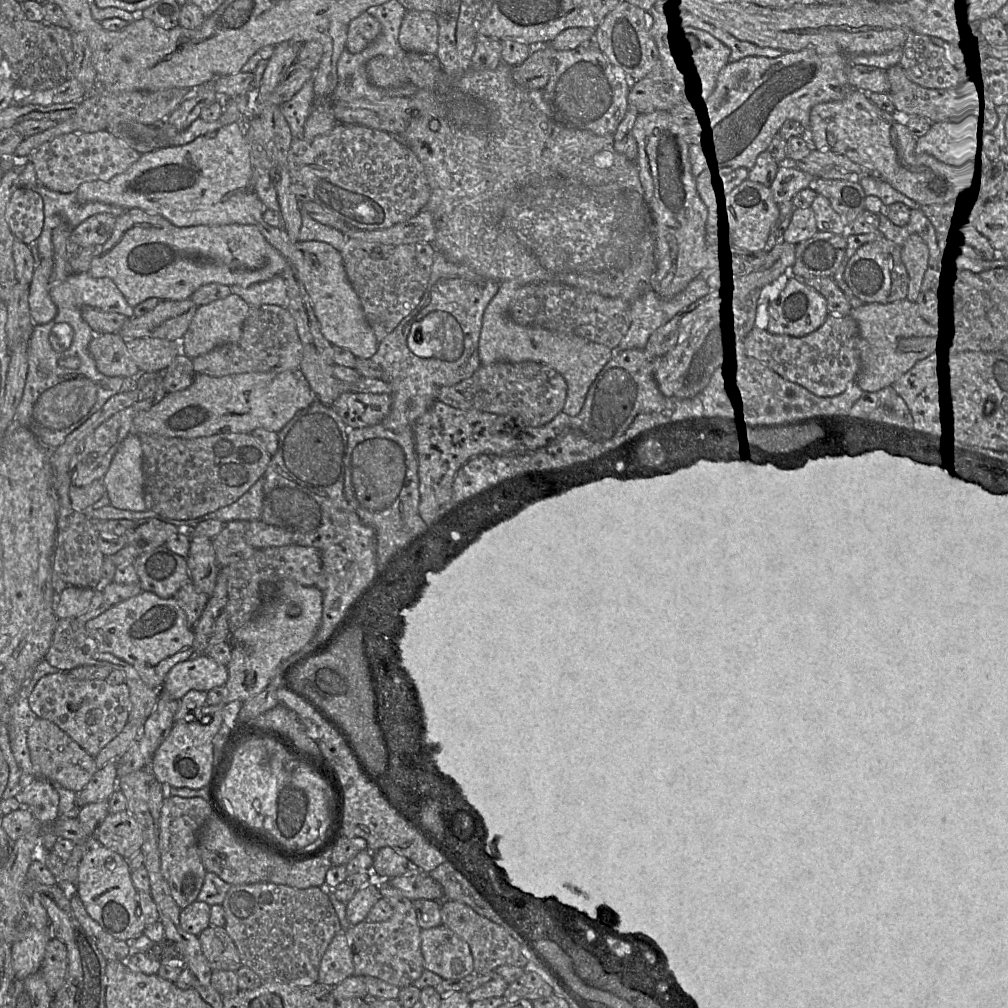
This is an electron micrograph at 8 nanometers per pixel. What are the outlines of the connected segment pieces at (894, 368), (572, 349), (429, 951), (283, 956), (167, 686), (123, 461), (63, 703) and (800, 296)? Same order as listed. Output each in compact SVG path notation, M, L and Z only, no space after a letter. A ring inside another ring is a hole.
M902 299L891 303L869 303L851 309L850 315L859 325L860 369L855 383L863 392L878 391L892 385L916 362L927 357L939 346L931 323L926 322L918 313L914 302Z
M513 280L501 282L497 293L487 305L482 317L482 329L478 343L480 364L535 361L550 366L564 378L567 384L562 411L570 416L577 415L591 384L614 356L615 351L603 344L589 341L572 333L555 332L541 327L515 323L510 319L508 309L520 287L521 285Z
M445 925L422 929L424 968L446 980L474 976L469 945Z
M271 882L232 885L221 904L226 916L224 928L236 945L242 966L254 971L263 982L317 983L321 959L334 936L342 932L325 887L296 889Z
M205 654L177 663L166 675L161 692L180 700L188 691L209 690L223 686L228 680L228 667Z
M130 432L119 445L102 478L112 507L133 512L147 510L143 495L142 459L140 437Z
M63 671L42 677L27 701L37 717L56 724L93 757L123 730L130 711L127 684L111 685L104 679L78 680Z
M792 276L778 299L768 305L767 330L781 335L801 337L819 328L828 315L826 299L809 287L804 279L800 280Z

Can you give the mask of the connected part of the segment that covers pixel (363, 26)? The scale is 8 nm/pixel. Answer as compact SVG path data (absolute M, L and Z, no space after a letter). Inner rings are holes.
M369 11L362 12L349 24L346 50L353 54L363 51L378 37L380 32L380 22Z

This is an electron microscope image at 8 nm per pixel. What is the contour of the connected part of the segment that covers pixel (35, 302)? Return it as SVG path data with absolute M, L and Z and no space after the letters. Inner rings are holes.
M54 258L40 259L40 263L35 264L28 295L29 311L35 325L47 324L57 314L57 307L49 295L53 267Z

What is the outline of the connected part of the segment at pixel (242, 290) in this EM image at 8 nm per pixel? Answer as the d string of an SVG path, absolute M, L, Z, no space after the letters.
M282 274L249 286L232 285L230 288L231 293L239 295L251 306L262 304L274 304L285 308L288 306L287 286Z

